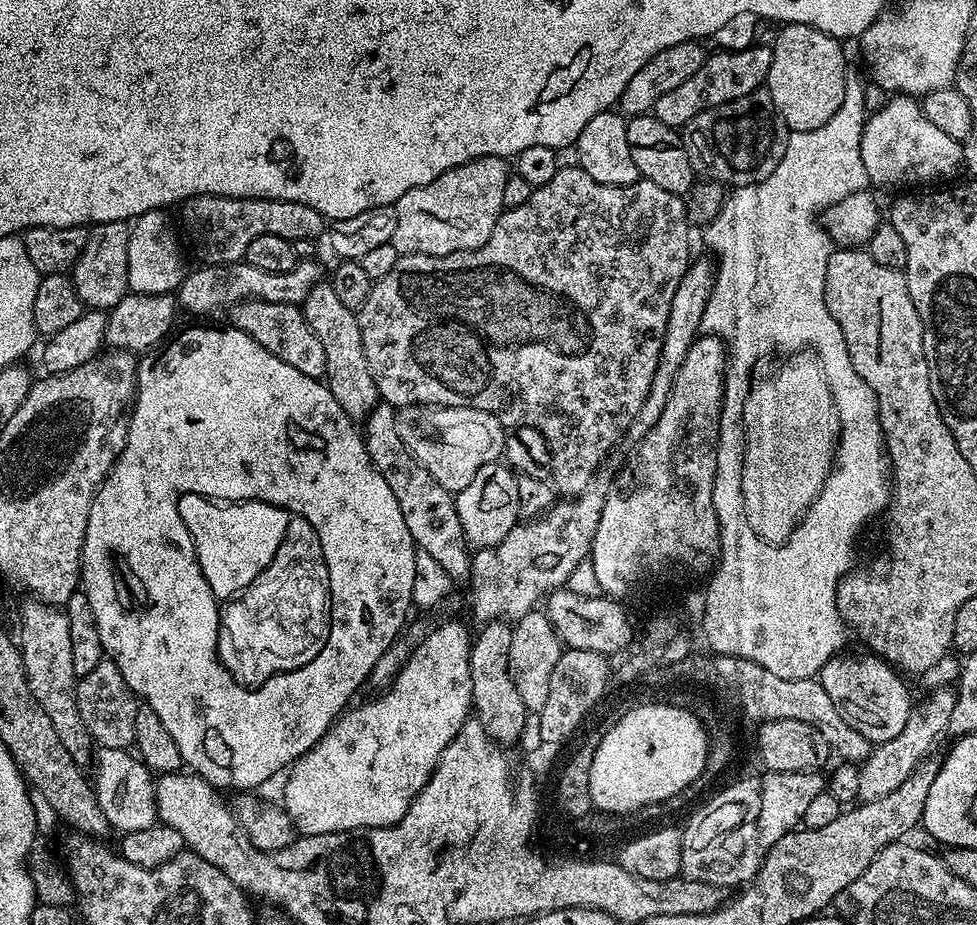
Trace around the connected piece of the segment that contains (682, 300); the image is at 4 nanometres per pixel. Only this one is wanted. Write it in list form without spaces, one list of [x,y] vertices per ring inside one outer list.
[[[693,259],[688,265],[686,274],[682,274],[682,282],[678,282],[678,290],[674,290],[674,302],[670,302],[670,318],[666,322],[666,334],[660,339],[658,366],[654,370],[650,390],[646,394],[636,415],[636,421],[632,423],[630,429],[633,441],[643,440],[646,433],[656,425],[658,418],[662,418],[662,409],[666,407],[666,398],[670,398],[670,390],[674,386],[678,366],[682,366],[682,362],[686,362],[686,350],[690,350],[692,341],[700,332],[702,310],[706,310],[706,302],[710,298],[712,287],[716,281],[717,265],[711,259],[709,260]]]

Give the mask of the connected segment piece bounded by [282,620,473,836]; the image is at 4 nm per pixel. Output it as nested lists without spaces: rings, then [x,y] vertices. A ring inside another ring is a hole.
[[[448,620],[445,624],[438,625],[433,632],[426,633],[424,641],[417,648],[415,645],[411,649],[408,661],[400,667],[399,676],[392,681],[389,687],[383,689],[379,694],[373,695],[376,696],[373,700],[349,707],[329,728],[326,735],[308,753],[291,765],[290,771],[287,773],[287,776],[289,775],[288,781],[284,784],[282,803],[285,812],[290,814],[292,825],[295,826],[300,836],[349,832],[355,828],[389,828],[391,824],[397,824],[403,818],[406,810],[412,804],[412,799],[420,793],[422,786],[426,786],[426,782],[432,777],[432,772],[436,769],[436,763],[440,761],[440,756],[446,750],[446,746],[450,746],[452,739],[459,734],[462,726],[470,719],[470,709],[472,708],[472,683],[470,682],[472,641],[473,637],[470,632],[468,636],[467,630],[456,620]]]

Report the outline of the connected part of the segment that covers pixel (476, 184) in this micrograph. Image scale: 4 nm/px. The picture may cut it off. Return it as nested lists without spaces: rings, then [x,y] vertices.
[[[483,156],[446,170],[426,186],[406,190],[394,205],[394,250],[401,256],[445,256],[482,246],[505,209],[502,193],[509,175],[510,164],[505,157]]]

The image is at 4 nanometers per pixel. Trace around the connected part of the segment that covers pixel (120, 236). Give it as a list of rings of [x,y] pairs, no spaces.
[[[122,220],[93,224],[88,228],[86,246],[70,269],[70,279],[85,309],[110,310],[123,296],[129,295],[127,271],[129,269],[129,225]]]

